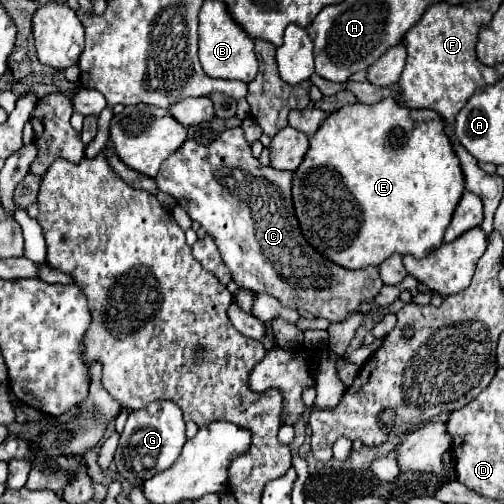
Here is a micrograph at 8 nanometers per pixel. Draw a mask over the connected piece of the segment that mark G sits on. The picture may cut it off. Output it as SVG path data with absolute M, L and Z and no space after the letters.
M158 400L140 410L130 412L124 432L120 434L114 464L122 478L130 480L136 486L142 486L148 478L168 470L178 460L184 442L186 442L186 424L180 406L176 406L172 400Z

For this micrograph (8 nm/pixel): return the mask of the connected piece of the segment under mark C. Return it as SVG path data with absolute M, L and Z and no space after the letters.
M228 128L210 144L198 144L186 140L180 152L174 152L156 176L156 184L162 192L174 196L188 216L214 238L222 262L228 266L232 280L248 290L264 292L280 300L280 304L294 310L308 310L314 316L328 318L330 322L344 322L350 314L360 312L362 304L372 304L382 290L382 280L376 266L362 270L348 270L322 256L304 236L292 202L292 172L262 166L254 158L250 144L244 138L242 128Z

